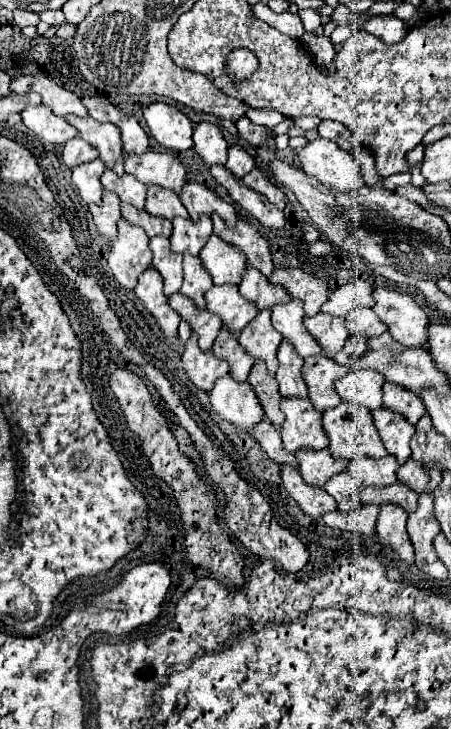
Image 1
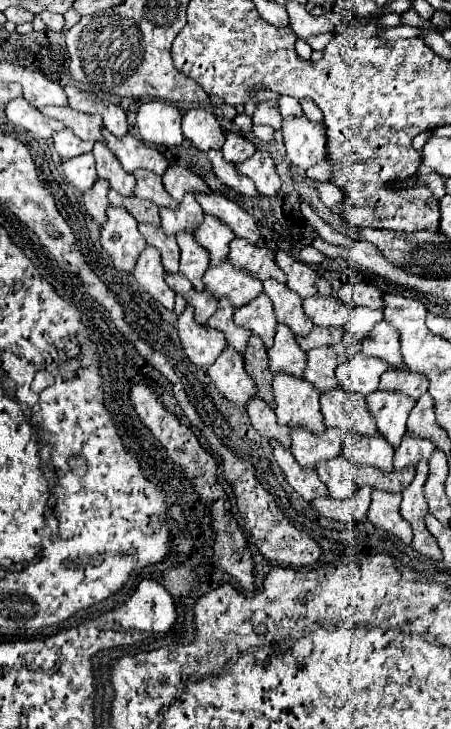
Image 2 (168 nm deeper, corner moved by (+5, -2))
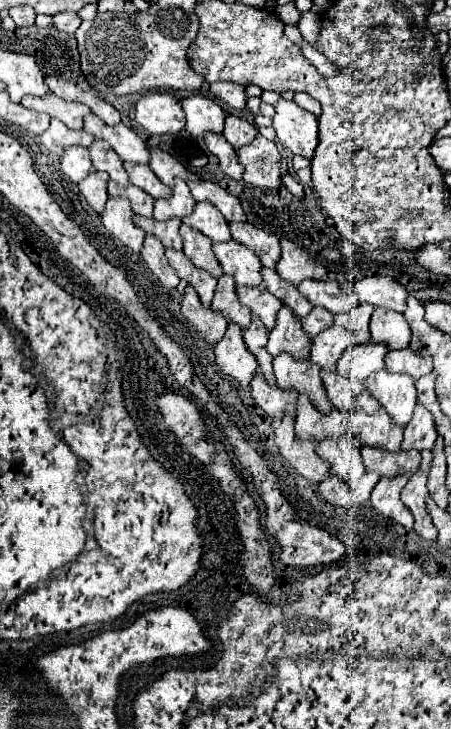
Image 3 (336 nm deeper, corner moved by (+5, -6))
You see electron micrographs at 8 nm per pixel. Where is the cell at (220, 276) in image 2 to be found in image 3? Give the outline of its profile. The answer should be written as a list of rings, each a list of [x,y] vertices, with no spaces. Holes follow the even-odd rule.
[[[229,240],[229,242],[215,242],[213,252],[217,254],[223,272],[235,278],[237,288],[261,284],[261,272],[259,272],[261,260],[257,260],[257,254],[253,254],[253,250],[241,246],[237,240]]]

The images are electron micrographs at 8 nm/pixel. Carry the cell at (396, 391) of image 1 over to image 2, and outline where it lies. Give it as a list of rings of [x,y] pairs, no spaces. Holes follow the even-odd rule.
[[[387,370],[379,382],[381,390],[401,392],[413,400],[427,392],[427,378],[421,374],[413,374],[407,370]]]

